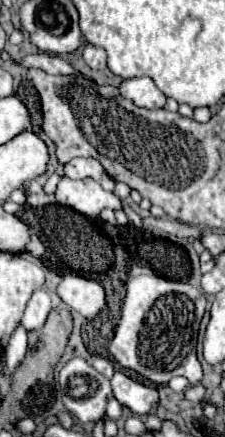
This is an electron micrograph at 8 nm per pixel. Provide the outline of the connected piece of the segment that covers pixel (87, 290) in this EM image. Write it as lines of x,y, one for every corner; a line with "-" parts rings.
67,273
57,287
59,297
87,319
95,319
105,307
105,289
93,278

